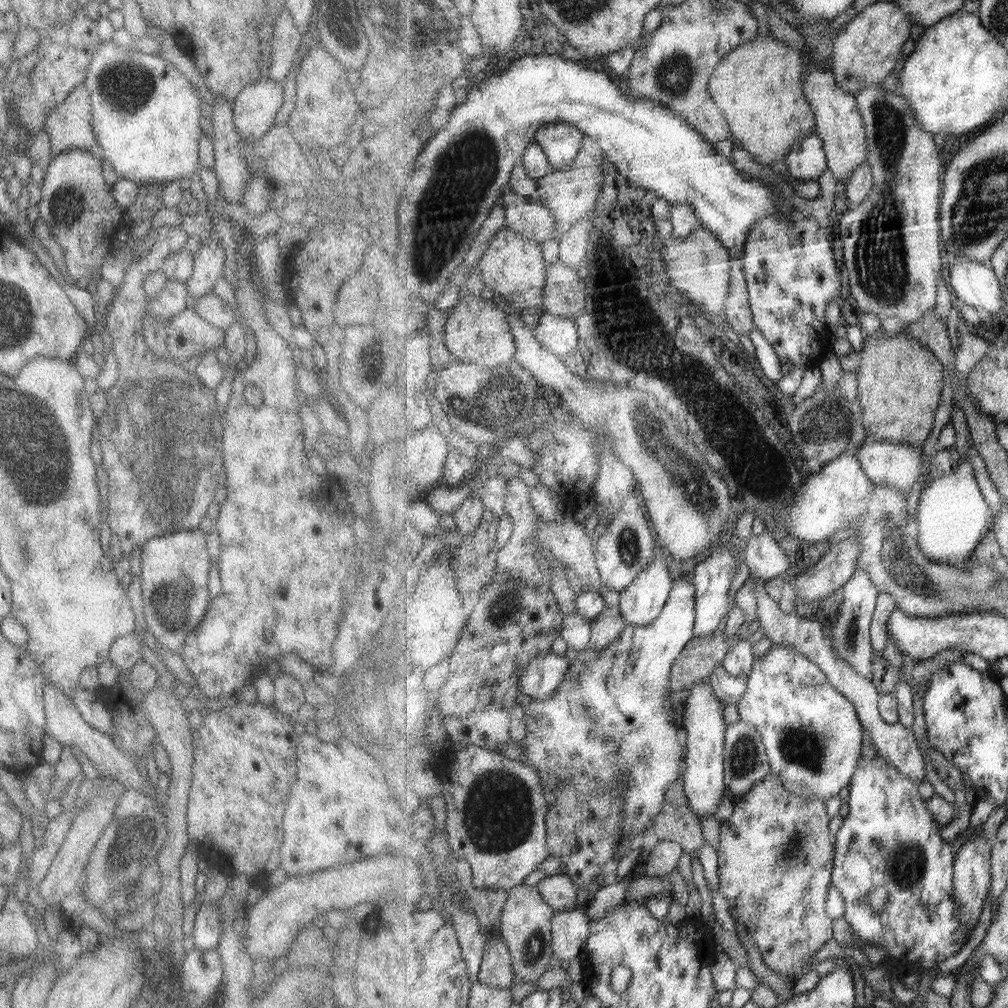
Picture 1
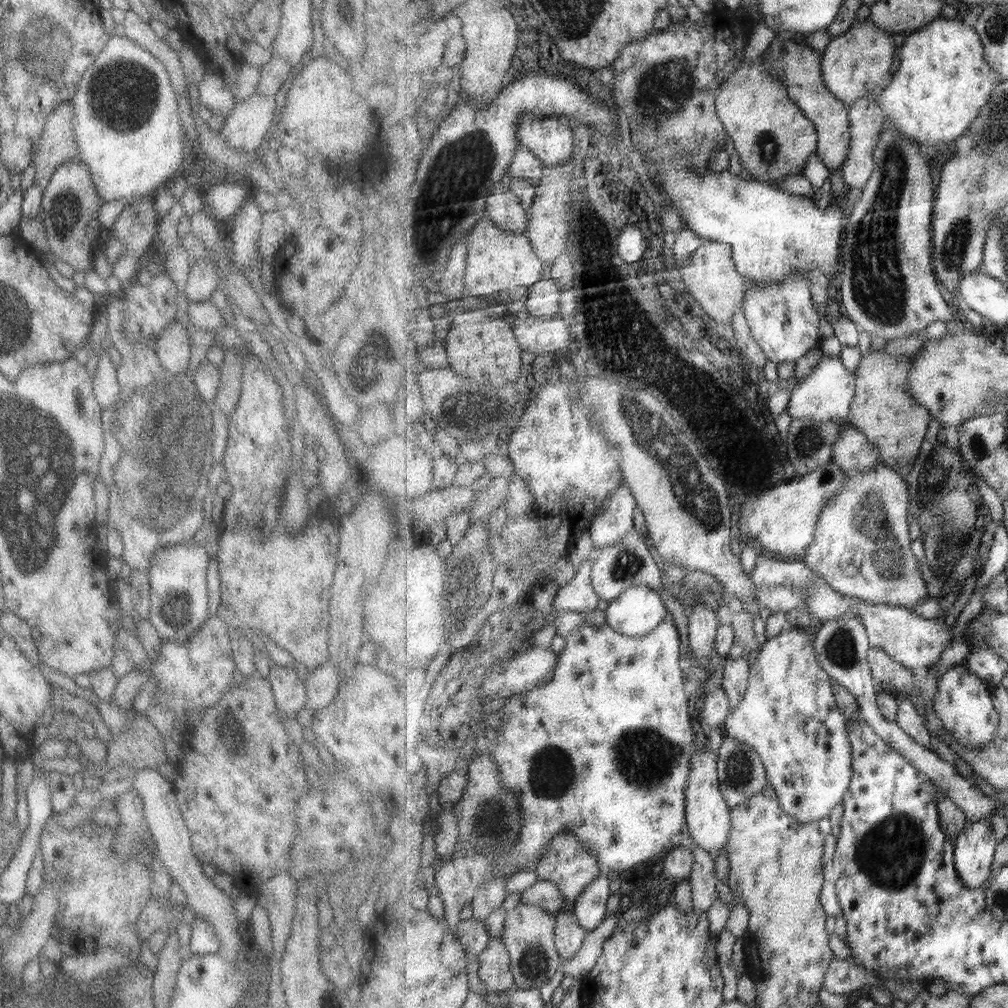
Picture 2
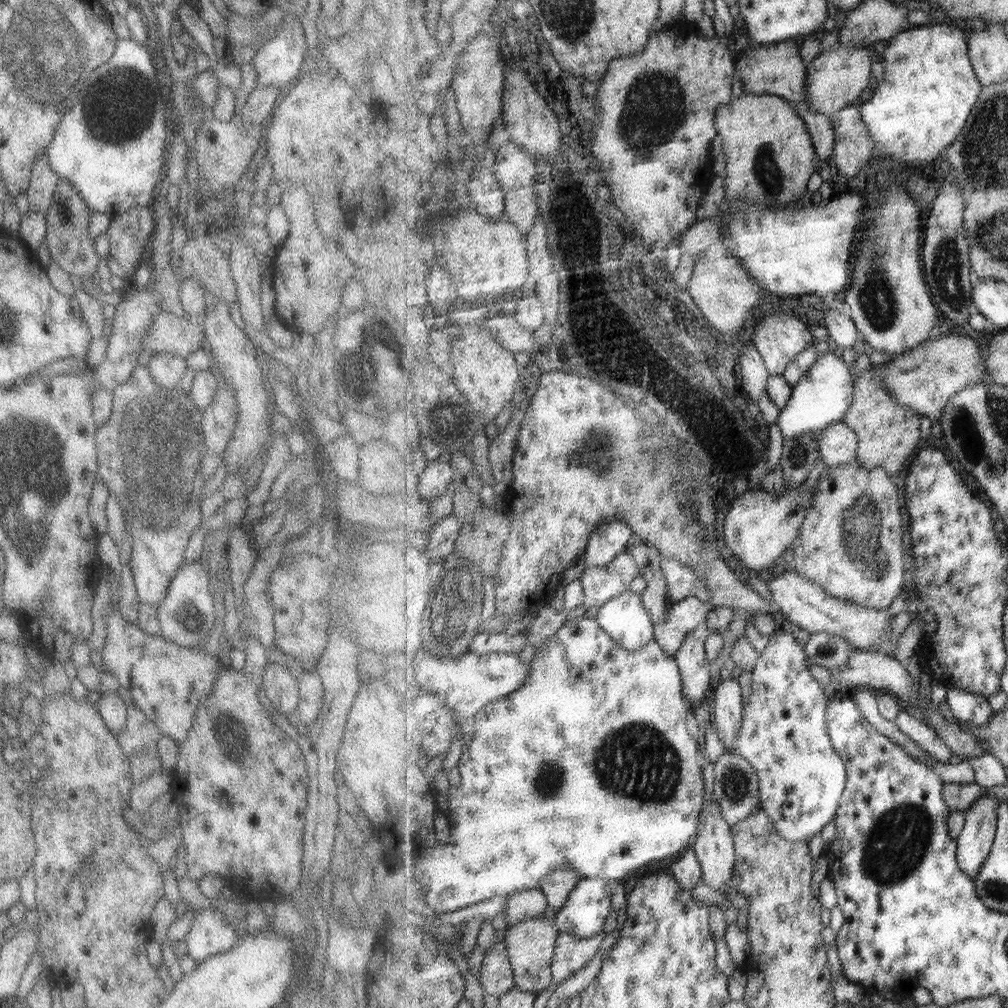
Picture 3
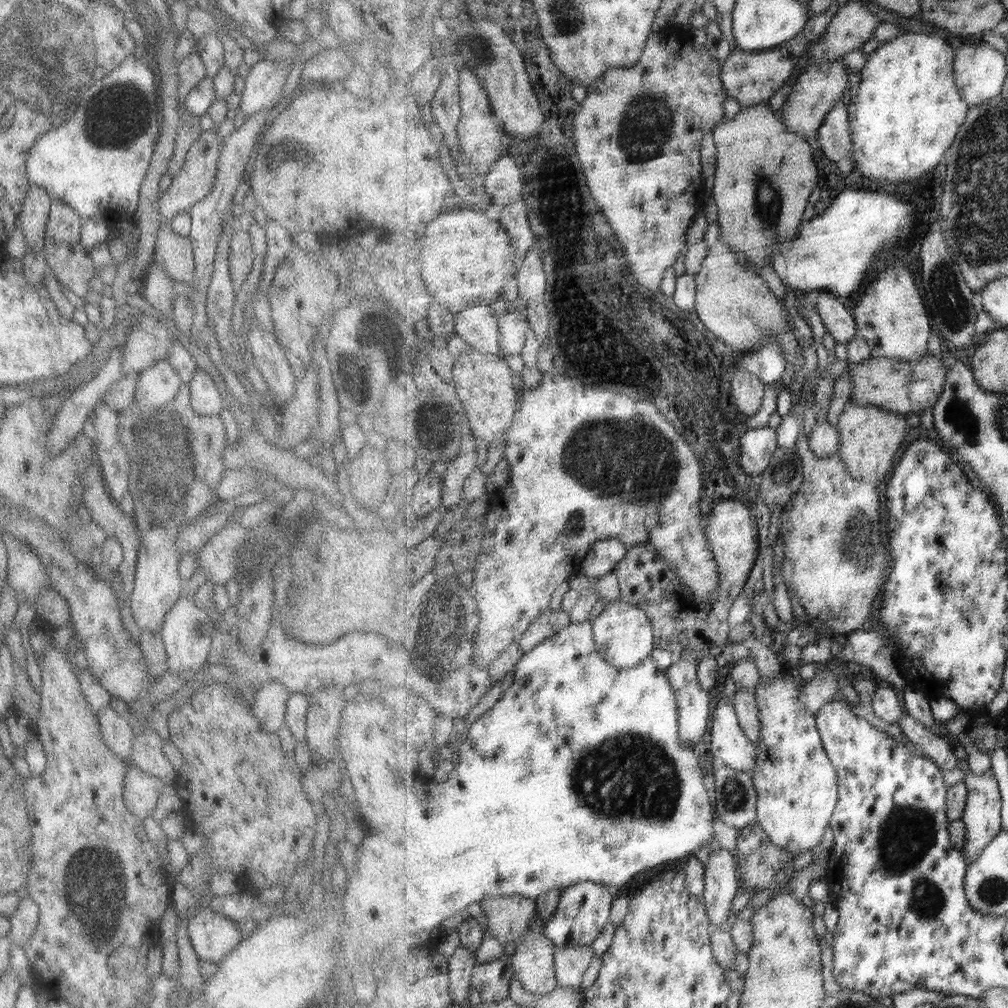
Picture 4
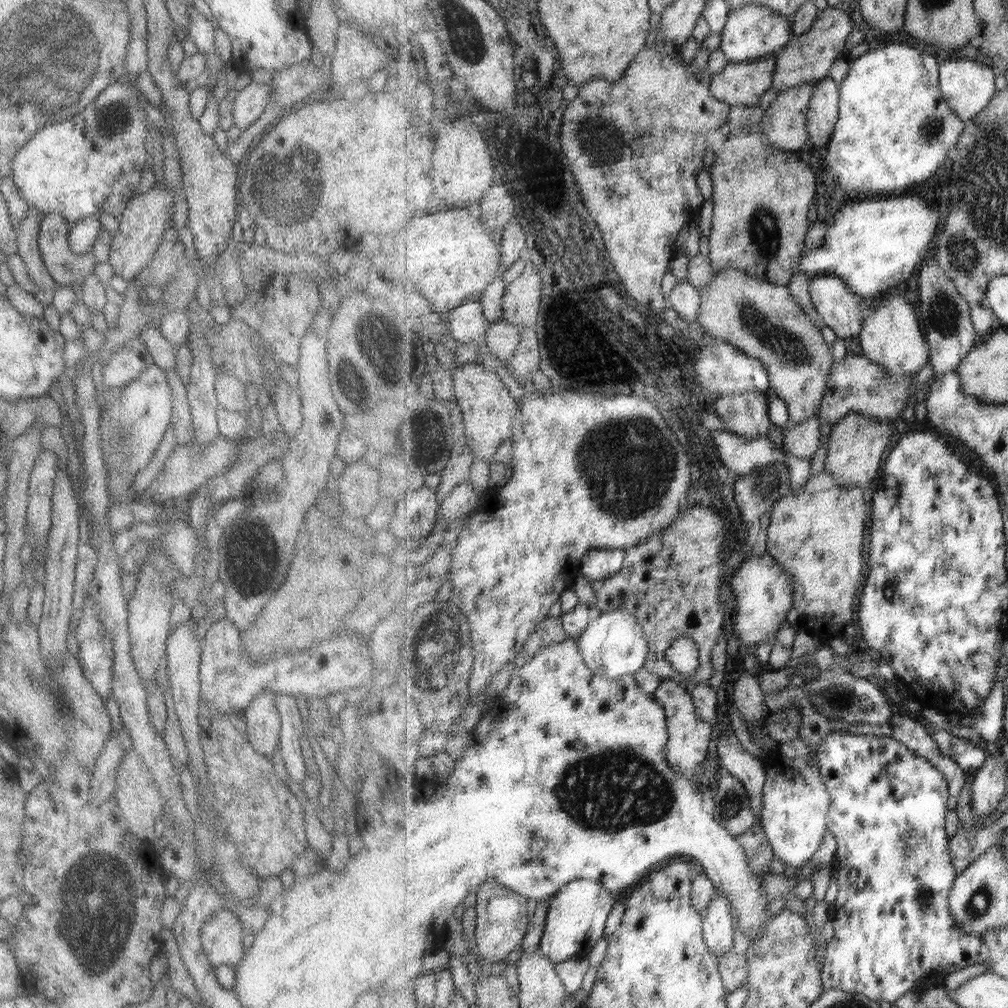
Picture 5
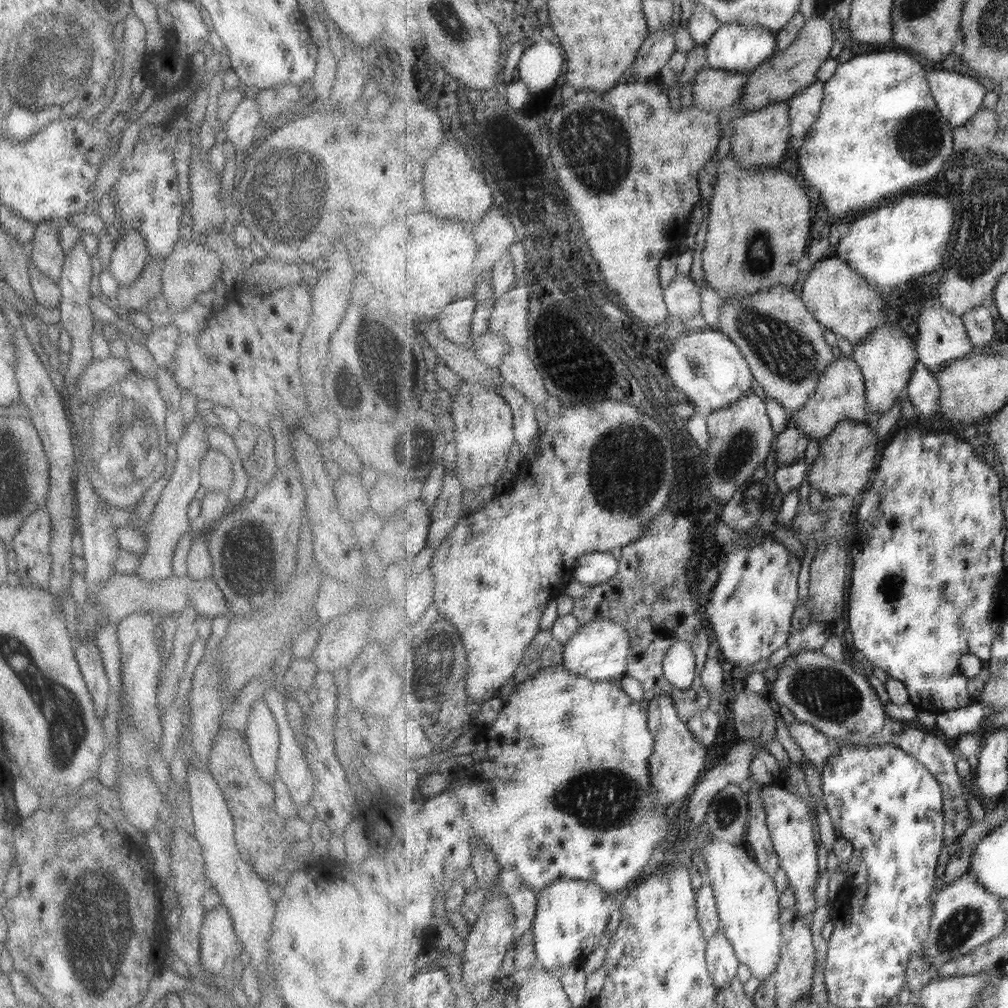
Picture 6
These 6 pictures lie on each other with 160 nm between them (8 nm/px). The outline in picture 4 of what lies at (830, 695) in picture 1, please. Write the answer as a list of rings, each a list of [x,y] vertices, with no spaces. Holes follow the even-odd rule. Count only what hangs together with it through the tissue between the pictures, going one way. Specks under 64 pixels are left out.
[[[783,659],[780,674],[774,678],[762,678],[756,688],[763,728],[761,738],[755,744],[757,762],[753,778],[758,792],[757,823],[761,824],[773,843],[782,846],[793,857],[810,852],[821,844],[839,802],[838,770],[823,746],[816,715],[809,712],[798,699],[803,682],[797,672],[797,667],[786,666]]]

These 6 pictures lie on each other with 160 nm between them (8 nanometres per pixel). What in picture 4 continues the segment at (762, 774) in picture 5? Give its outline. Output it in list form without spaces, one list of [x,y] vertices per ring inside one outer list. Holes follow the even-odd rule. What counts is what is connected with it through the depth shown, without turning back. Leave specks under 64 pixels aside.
[[[722,694],[712,714],[710,752],[715,762],[730,766],[739,772],[750,772],[754,778],[757,751],[754,742],[741,728],[736,707]]]

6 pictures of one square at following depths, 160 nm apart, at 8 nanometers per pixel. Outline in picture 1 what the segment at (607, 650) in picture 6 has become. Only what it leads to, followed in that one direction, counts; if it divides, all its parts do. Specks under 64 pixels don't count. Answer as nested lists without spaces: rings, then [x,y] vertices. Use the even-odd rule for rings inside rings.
[[[657,550],[655,560],[621,592],[621,615],[628,625],[651,626],[663,613],[673,588],[669,566]]]

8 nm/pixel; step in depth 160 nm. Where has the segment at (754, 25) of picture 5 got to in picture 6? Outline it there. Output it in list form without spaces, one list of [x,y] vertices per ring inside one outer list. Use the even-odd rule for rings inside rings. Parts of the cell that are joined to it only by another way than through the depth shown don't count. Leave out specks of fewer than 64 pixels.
[[[721,24],[713,38],[705,44],[706,66],[731,72],[753,72],[776,53],[776,48],[776,34],[764,26]]]

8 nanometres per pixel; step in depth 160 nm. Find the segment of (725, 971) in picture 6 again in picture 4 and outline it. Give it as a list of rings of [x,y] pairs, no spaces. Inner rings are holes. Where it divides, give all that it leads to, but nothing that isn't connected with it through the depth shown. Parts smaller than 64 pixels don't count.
[[[725,848],[716,850],[705,864],[706,887],[703,897],[711,926],[725,925],[733,912],[734,898],[740,889],[737,869],[737,860]]]

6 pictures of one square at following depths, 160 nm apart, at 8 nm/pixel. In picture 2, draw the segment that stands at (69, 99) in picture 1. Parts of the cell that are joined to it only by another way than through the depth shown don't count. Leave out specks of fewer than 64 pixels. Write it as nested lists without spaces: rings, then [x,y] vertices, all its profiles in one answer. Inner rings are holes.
[[[71,103],[58,104],[46,117],[30,162],[35,169],[32,184],[45,188],[53,171],[66,160],[74,158],[76,150],[71,132]]]

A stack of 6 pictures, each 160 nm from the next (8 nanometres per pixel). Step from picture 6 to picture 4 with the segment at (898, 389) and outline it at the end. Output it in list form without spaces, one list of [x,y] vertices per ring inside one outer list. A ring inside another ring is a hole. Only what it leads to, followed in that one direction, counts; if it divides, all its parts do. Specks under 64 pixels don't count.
[[[895,260],[878,274],[852,306],[859,335],[869,344],[874,357],[913,362],[928,354],[927,342],[933,332],[930,312],[913,279],[913,272],[903,260]]]

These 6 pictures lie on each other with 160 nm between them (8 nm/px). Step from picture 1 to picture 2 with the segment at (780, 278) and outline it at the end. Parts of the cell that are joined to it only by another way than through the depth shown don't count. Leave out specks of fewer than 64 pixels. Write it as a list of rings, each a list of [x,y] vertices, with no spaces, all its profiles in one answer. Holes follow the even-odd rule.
[[[807,270],[806,272],[796,272],[796,274],[790,274],[788,278],[784,278],[781,282],[776,282],[776,280],[772,280],[772,282],[768,282],[768,284],[756,284],[755,289],[751,289],[751,291],[747,291],[746,299],[743,304],[742,309],[744,310],[744,314],[749,322],[750,330],[754,335],[754,339],[757,340],[758,344],[763,348],[765,351],[765,355],[769,361],[776,362],[776,364],[783,364],[783,362],[797,362],[799,358],[804,358],[809,350],[813,350],[820,346],[820,340],[822,339],[821,335],[819,335],[819,314],[813,308],[813,300],[811,300],[811,288],[809,286],[813,284],[813,271]]]

